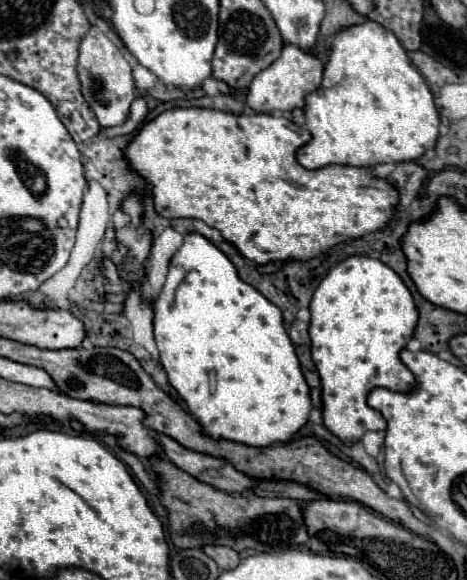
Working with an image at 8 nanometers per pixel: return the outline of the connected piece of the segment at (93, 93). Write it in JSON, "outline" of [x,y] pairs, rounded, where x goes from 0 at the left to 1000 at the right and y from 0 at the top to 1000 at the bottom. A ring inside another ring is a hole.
{"outline":[[[197,43],[184,64],[171,74],[167,98],[167,133],[176,143],[176,164],[206,195],[206,205],[218,219],[261,216],[274,202],[278,178],[291,167],[291,150],[283,136],[283,119],[257,84],[206,47]]]}

